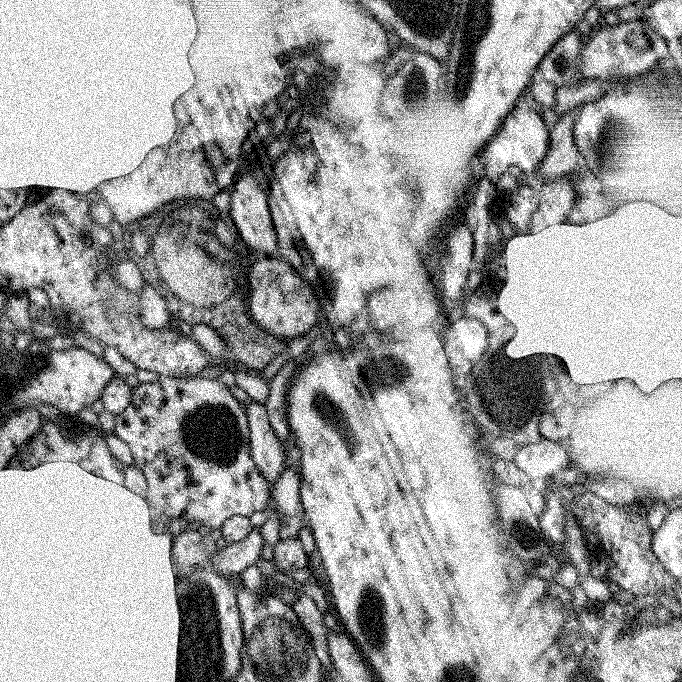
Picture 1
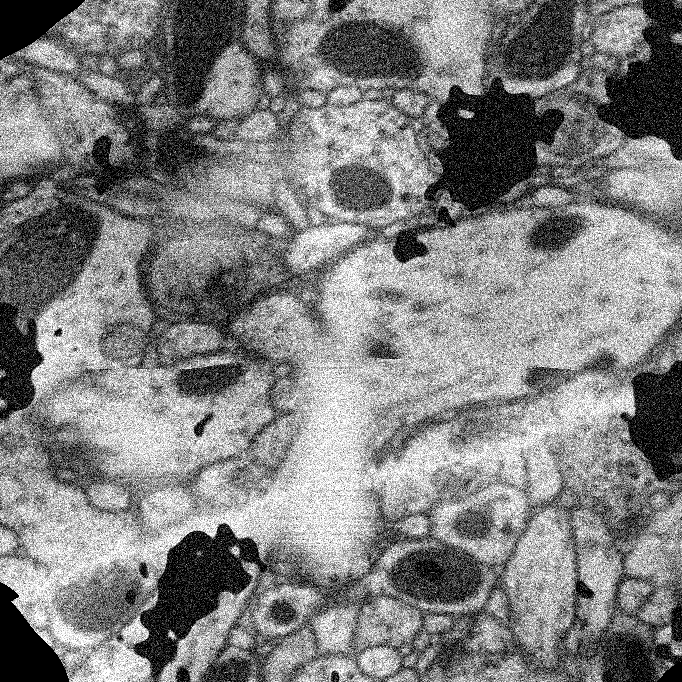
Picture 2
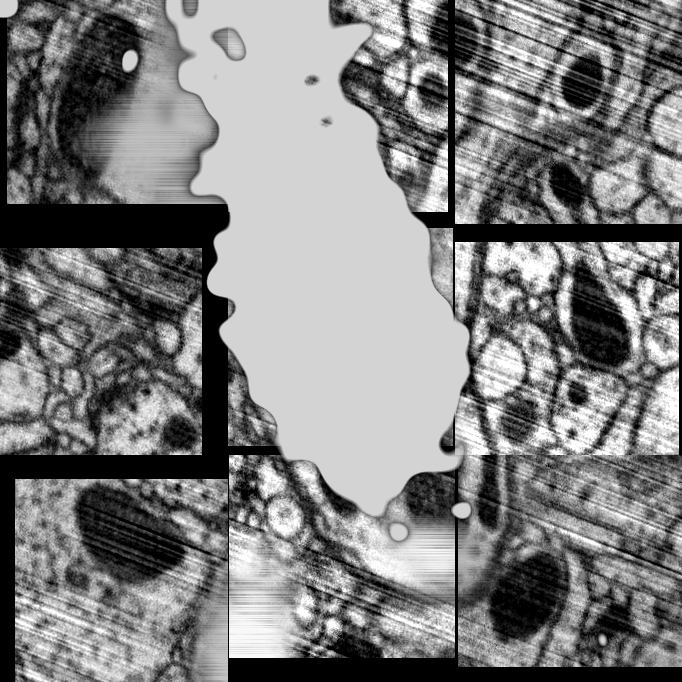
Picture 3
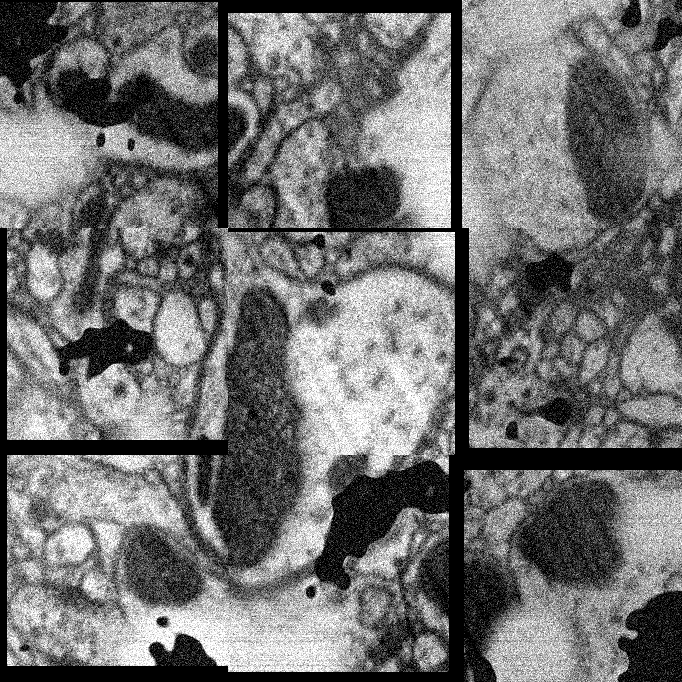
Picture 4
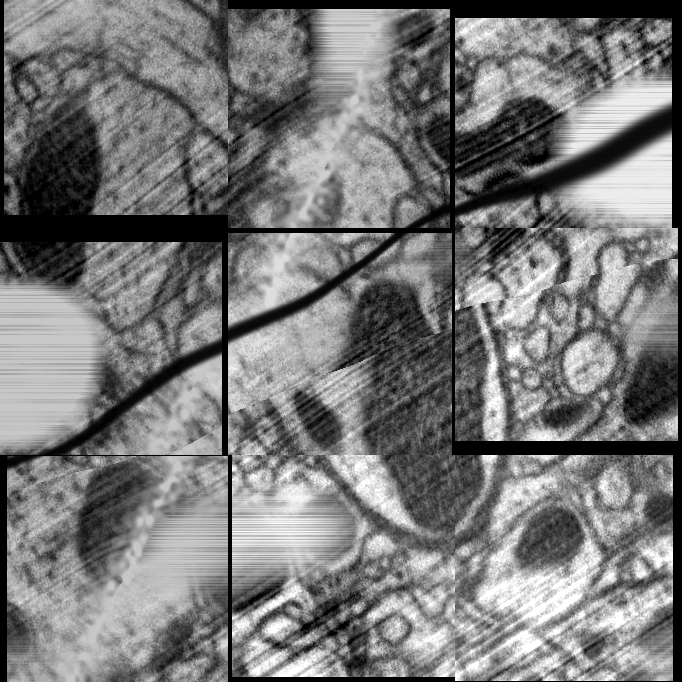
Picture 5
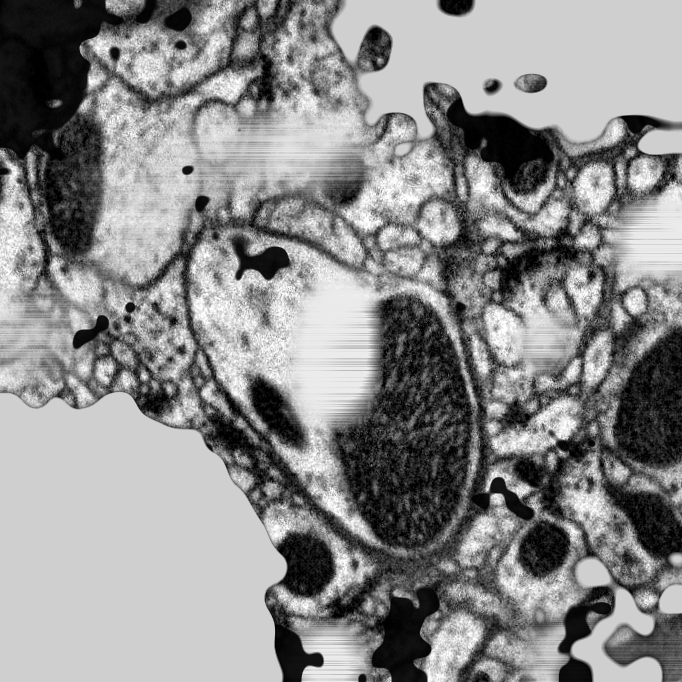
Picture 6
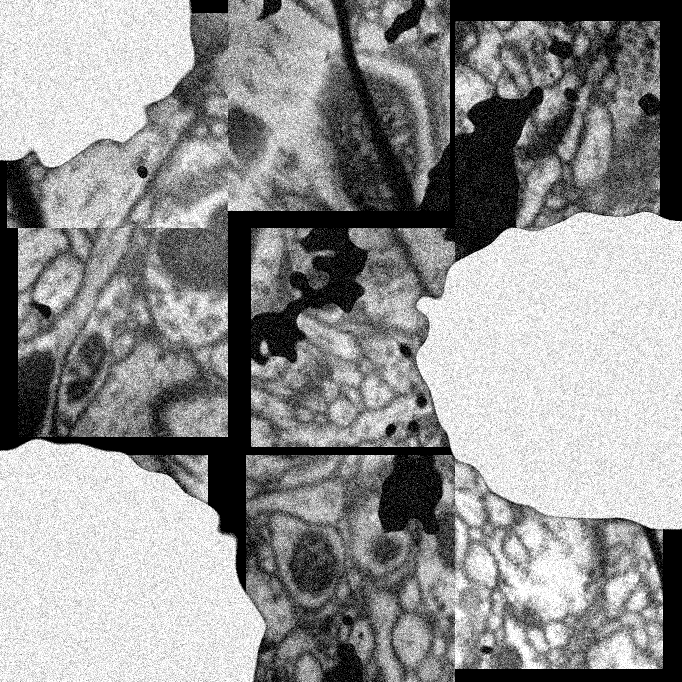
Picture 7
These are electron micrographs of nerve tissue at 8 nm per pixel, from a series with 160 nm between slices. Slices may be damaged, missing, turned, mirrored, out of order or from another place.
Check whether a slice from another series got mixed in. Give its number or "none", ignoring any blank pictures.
none

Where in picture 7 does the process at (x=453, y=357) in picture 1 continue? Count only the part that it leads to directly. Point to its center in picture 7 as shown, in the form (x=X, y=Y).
(x=468, y=90)

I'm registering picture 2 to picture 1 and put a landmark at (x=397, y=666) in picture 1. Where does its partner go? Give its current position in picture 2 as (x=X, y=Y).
(x=648, y=211)

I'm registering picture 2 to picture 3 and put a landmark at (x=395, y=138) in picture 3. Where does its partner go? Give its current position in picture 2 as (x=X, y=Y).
(x=206, y=492)

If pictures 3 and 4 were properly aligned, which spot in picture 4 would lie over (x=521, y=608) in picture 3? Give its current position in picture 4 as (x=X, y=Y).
(x=169, y=607)

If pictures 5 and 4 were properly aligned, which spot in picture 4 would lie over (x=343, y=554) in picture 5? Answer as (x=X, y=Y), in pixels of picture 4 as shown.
(x=355, y=579)

